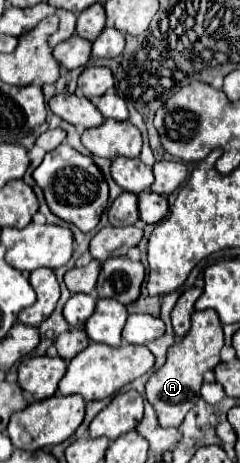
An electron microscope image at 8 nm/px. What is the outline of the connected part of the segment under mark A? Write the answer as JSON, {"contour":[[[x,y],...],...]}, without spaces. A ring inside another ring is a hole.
{"contour":[[[201,310],[193,312],[191,316],[191,330],[187,336],[183,336],[177,344],[173,344],[167,352],[167,362],[151,374],[147,380],[147,400],[157,412],[159,426],[169,428],[183,422],[185,414],[197,404],[201,398],[199,390],[203,384],[203,374],[207,370],[213,370],[221,358],[219,352],[223,348],[223,324],[215,310]]]}

